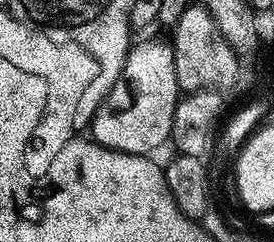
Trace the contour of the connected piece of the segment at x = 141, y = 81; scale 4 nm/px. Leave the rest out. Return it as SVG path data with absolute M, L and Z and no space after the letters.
M168 40L141 41L138 45L136 42L124 59L123 81L129 84L133 102L130 105L98 105L97 112L91 118L91 137L101 145L108 145L110 149L149 155L154 152L152 149L159 148L164 141L168 142L173 132L173 116L179 100L173 47Z

